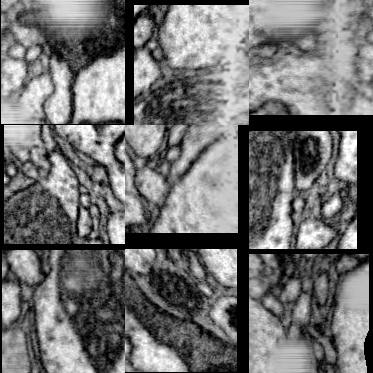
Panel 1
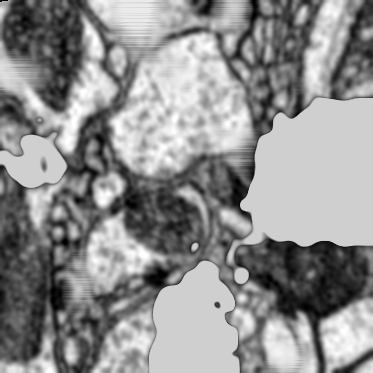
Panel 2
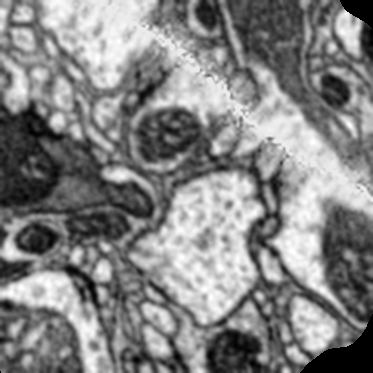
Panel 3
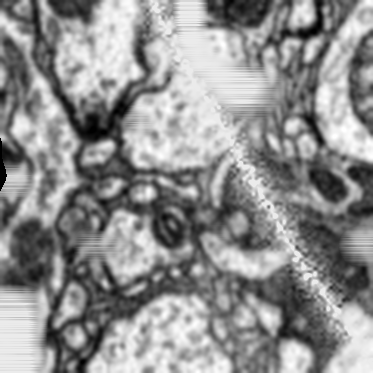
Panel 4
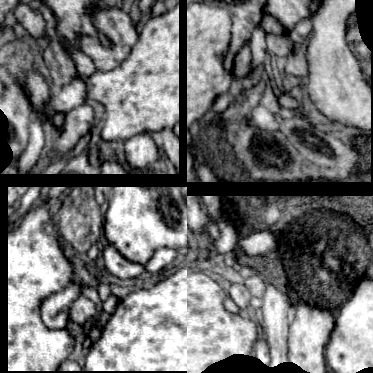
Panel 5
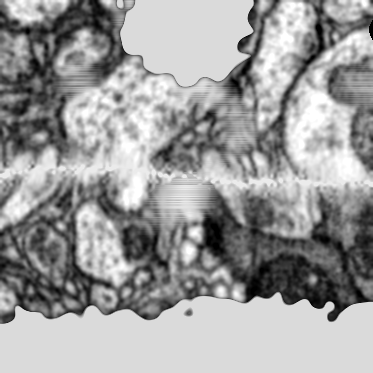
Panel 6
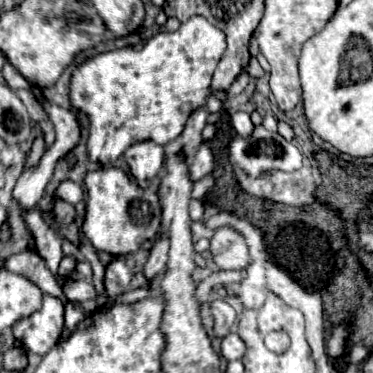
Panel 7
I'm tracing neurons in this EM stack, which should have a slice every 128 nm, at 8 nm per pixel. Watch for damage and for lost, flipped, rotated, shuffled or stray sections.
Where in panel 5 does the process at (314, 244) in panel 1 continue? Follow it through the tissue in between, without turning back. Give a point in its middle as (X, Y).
(82, 310)

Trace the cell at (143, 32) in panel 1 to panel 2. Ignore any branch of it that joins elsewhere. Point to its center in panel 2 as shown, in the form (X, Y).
(91, 156)

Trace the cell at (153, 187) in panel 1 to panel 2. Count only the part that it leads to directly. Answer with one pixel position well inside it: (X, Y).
(117, 60)

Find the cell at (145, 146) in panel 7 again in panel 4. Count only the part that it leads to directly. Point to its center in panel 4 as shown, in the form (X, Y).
(142, 195)

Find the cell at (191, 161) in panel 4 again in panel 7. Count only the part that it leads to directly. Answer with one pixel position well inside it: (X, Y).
(145, 93)

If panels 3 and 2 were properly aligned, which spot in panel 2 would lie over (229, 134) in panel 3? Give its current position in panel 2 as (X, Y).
(105, 195)

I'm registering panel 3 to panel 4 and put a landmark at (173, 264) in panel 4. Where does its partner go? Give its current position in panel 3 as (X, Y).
(153, 98)

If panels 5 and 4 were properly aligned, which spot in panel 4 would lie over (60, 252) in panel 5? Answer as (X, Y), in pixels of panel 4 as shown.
(49, 271)

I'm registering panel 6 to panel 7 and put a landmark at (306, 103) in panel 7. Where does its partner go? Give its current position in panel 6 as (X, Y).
(283, 132)

